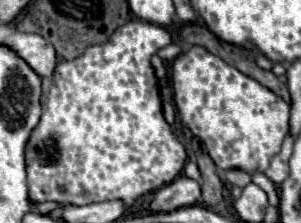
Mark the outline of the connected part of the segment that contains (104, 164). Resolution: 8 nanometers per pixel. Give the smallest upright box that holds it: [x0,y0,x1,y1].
[26,20,186,206]

